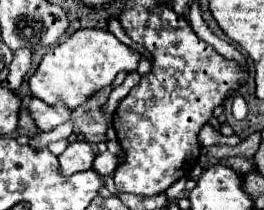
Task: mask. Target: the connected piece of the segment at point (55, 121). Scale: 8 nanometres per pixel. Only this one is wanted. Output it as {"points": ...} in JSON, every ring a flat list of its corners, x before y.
{"points":[[31,99,29,111,41,131,51,131,57,125,67,123,71,119,71,109,65,107,63,103,47,105,47,103,41,103,41,99]]}

